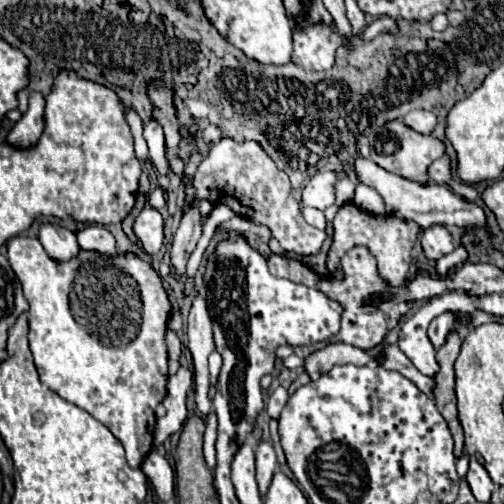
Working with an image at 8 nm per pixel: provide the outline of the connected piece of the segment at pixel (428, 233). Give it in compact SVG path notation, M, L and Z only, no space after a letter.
M430 226L422 234L422 248L428 260L440 260L442 256L454 252L454 240L446 226Z

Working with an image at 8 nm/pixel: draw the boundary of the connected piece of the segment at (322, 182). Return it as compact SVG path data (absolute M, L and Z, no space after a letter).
M336 170L314 174L304 188L304 196L302 196L304 202L302 204L318 208L318 210L332 206L336 200L336 182L338 182Z

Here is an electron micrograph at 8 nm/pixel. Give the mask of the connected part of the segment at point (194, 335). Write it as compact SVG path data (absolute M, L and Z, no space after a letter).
M196 294L192 300L192 308L188 314L188 350L194 358L194 386L196 386L196 404L198 410L206 416L212 410L208 400L208 354L214 352L214 334L212 334L212 320L206 308L206 298Z

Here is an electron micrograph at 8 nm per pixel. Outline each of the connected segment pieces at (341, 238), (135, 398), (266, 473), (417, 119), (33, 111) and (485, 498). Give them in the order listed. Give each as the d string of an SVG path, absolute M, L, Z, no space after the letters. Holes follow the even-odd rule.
M344 204L336 218L334 218L334 242L328 254L328 270L336 276L342 276L338 272L338 260L352 250L354 246L366 246L370 248L370 252L376 256L378 260L378 272L382 272L382 276L386 276L386 280L390 280L390 284L402 284L402 280L408 278L408 268L410 268L410 260L412 260L412 246L416 242L416 236L420 232L418 224L410 222L410 220L402 220L396 216L370 216L364 210L360 210L354 204Z
M14 236L8 242L8 260L30 304L27 311L28 342L40 380L64 400L80 406L106 424L122 442L128 464L140 466L152 448L152 434L156 426L154 408L164 400L168 380L168 352L164 336L172 314L172 302L168 290L162 286L162 278L150 262L140 260L134 252L102 256L100 252L80 250L74 258L58 262L46 254L38 238L28 236ZM150 386L158 388L158 396L150 394Z
M262 440L256 446L256 482L258 482L258 490L260 490L262 498L268 492L268 486L272 482L272 476L274 476L276 468L278 468L278 460L276 460L274 448L272 448L270 442Z
M412 110L404 116L404 122L420 134L432 134L436 128L436 114L428 110Z
M40 92L29 94L28 112L14 124L14 128L8 134L8 144L26 150L38 144L42 132L44 132L44 106L46 98Z
M470 460L470 470L468 470L468 486L474 494L474 498L478 502L490 502L490 496L492 496L492 490L494 490L494 482L490 480L488 472L484 470L484 466L478 462L478 460Z

